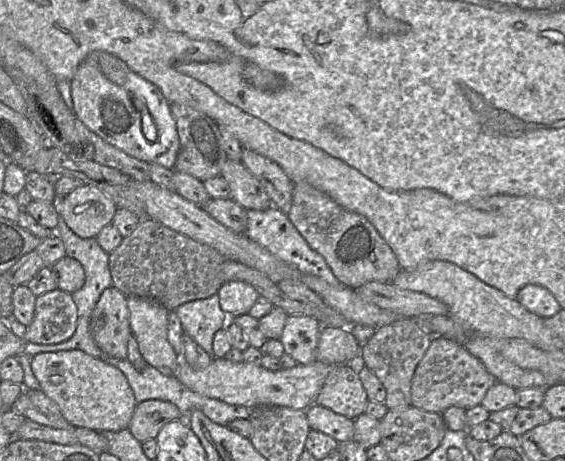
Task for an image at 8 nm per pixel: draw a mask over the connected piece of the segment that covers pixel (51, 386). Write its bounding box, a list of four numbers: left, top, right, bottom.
[31,349,137,432]

